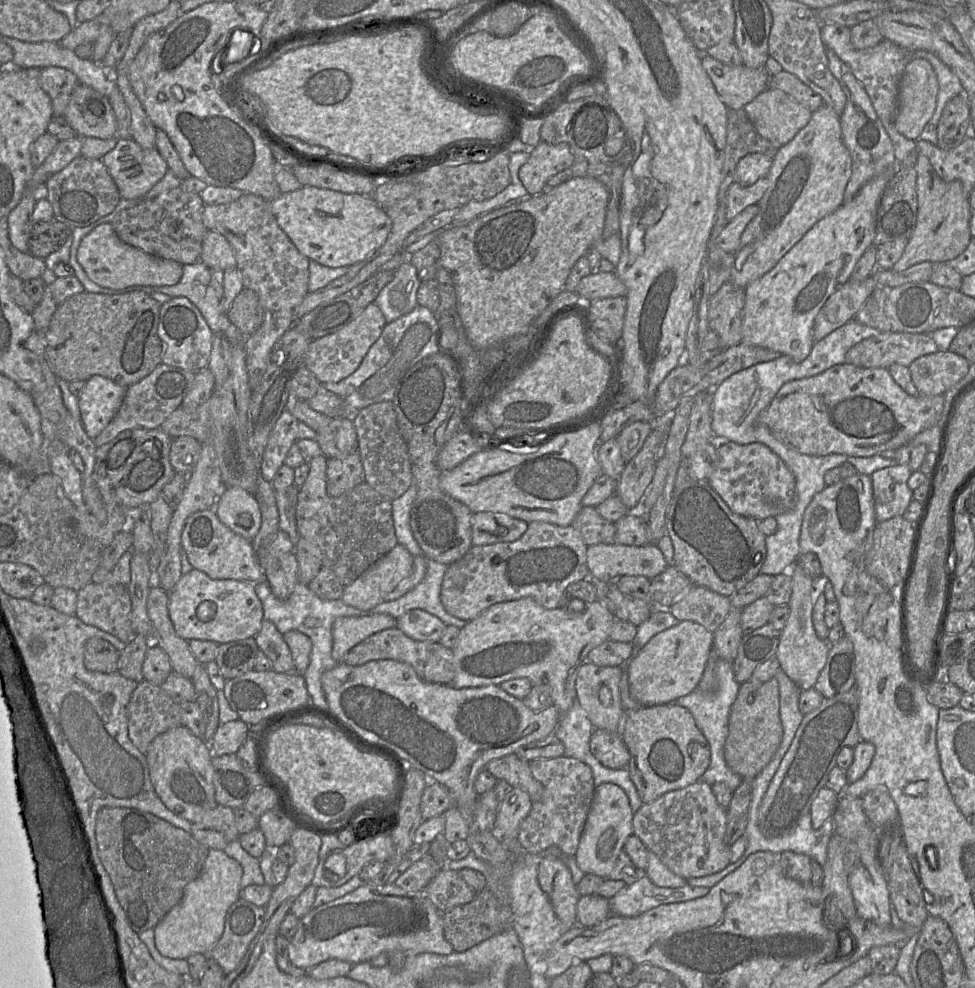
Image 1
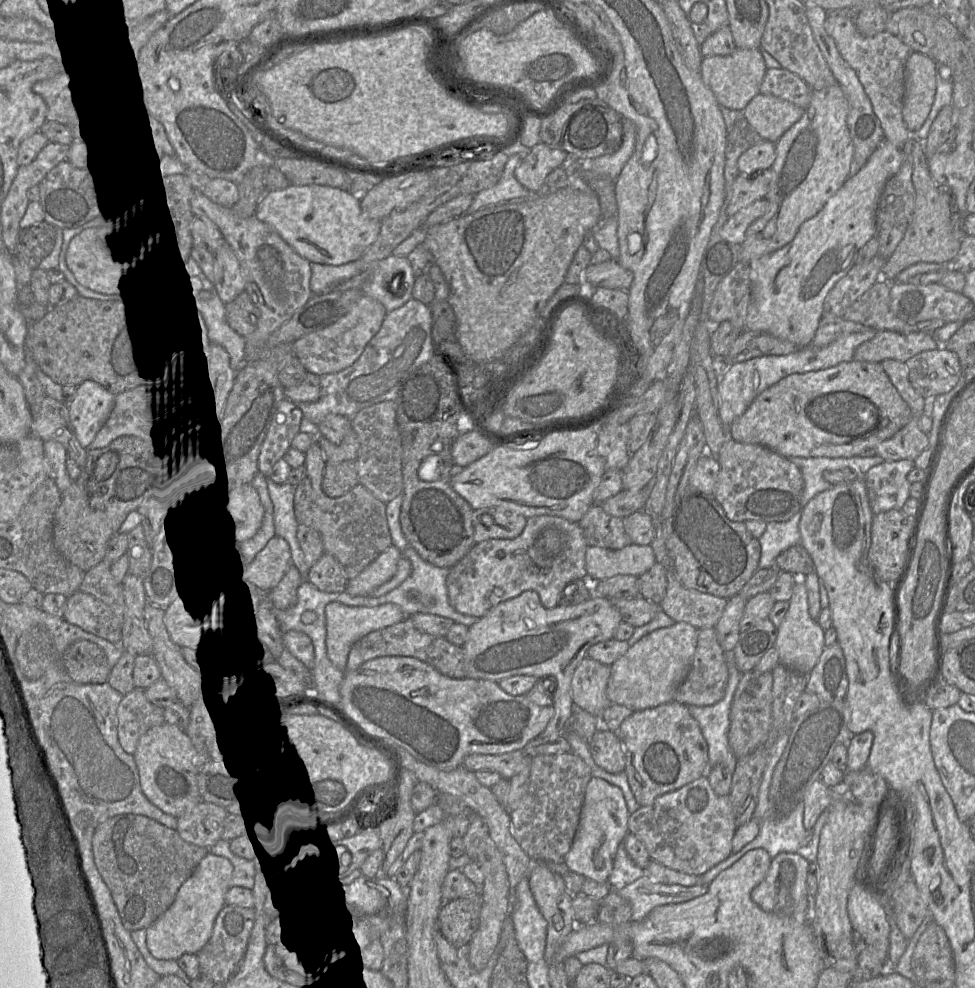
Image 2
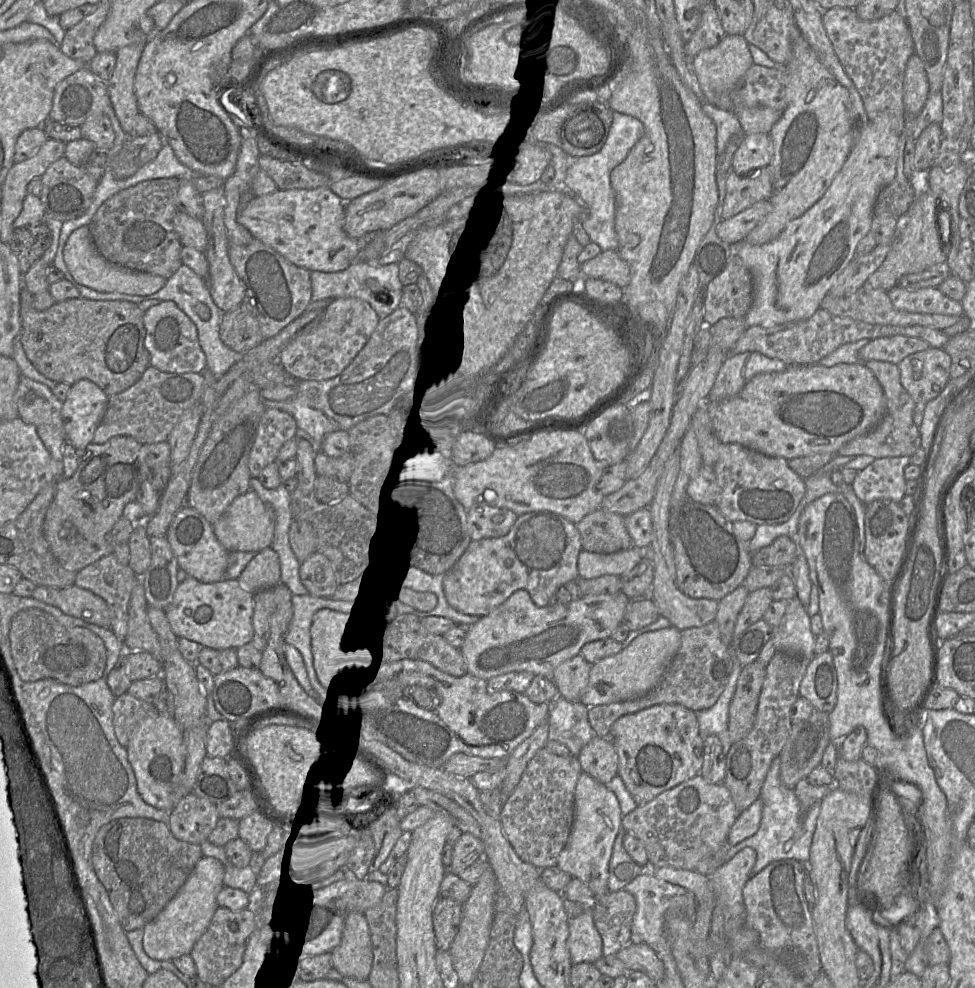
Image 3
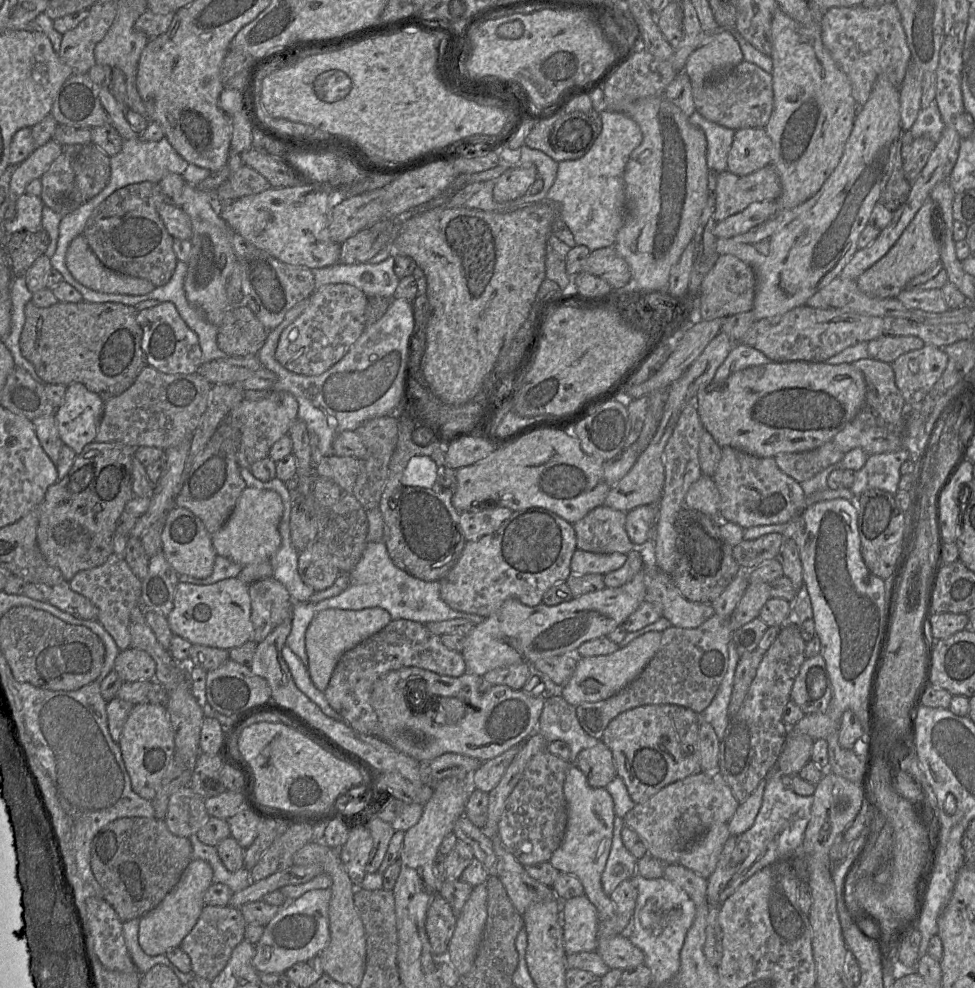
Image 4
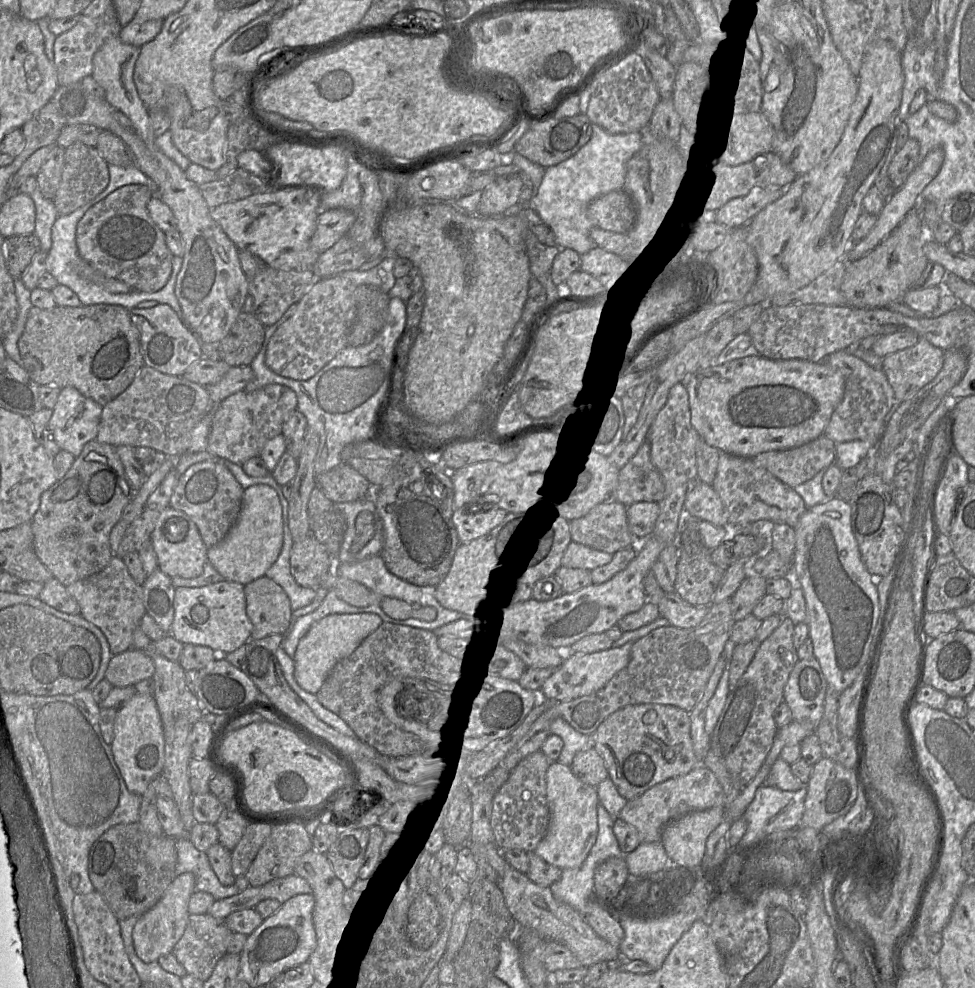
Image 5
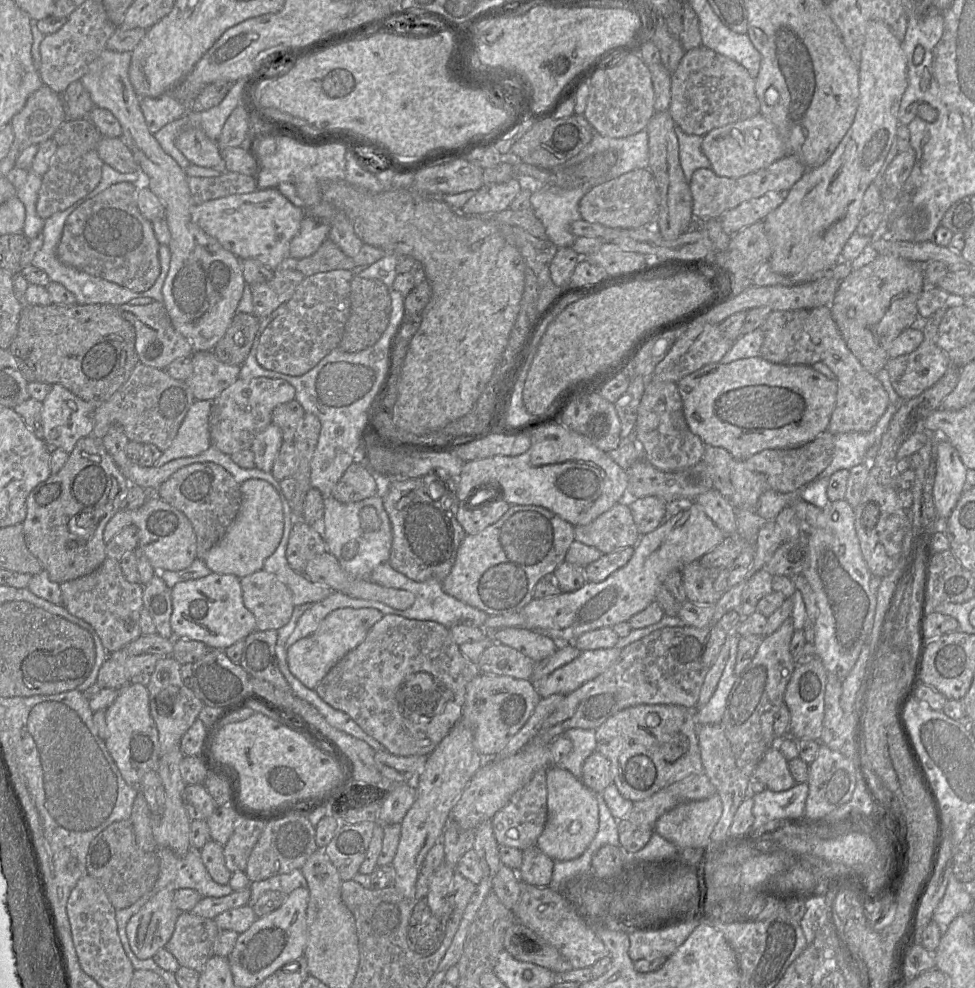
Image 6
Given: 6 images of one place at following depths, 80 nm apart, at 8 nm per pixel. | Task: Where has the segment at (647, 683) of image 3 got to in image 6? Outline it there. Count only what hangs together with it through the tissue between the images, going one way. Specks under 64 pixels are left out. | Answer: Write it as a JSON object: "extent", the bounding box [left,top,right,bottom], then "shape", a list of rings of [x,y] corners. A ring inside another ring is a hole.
{"extent":[535,647,621,699],"shape":[[[615,647],[581,651],[571,662],[557,668],[535,684],[540,699],[552,694],[567,695],[608,669],[621,654]]]}

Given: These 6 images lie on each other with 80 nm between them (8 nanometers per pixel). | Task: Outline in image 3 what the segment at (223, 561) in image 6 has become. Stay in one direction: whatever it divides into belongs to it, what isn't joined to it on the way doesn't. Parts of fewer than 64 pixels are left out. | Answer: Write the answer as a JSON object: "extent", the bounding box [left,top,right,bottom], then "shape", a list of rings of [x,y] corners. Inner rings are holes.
{"extent":[213,489,275,553],"shape":[[[252,489],[237,496],[221,517],[213,523],[213,531],[217,540],[228,552],[258,553],[271,547],[274,529],[275,517],[272,509]]]}

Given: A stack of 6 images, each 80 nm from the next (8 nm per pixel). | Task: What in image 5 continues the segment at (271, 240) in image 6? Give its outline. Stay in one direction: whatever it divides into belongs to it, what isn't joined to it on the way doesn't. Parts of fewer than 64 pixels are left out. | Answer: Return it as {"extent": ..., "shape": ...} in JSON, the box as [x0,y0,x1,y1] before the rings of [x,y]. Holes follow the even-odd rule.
{"extent":[210,186,321,270],"shape":[[[310,186],[272,187],[263,193],[210,208],[210,215],[238,250],[249,251],[258,257],[263,265],[277,269],[307,270],[312,269],[321,254],[310,245],[321,211],[321,195],[320,190]]]}

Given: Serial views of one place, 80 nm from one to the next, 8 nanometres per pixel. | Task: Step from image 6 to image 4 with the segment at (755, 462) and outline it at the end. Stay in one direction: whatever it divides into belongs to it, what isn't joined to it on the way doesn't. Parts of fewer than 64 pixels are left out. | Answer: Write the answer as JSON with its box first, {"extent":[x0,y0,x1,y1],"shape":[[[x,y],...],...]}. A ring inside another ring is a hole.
{"extent":[774,441,843,484],"shape":[[[830,441],[806,452],[780,453],[774,459],[783,473],[801,484],[827,467],[837,464],[843,456],[840,448]]]}

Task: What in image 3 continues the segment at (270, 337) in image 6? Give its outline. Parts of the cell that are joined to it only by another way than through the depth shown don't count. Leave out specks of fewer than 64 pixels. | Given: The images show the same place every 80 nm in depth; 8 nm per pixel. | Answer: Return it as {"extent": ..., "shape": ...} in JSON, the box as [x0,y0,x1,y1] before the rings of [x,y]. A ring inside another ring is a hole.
{"extent":[279,297,380,380],"shape":[[[355,297],[332,299],[325,308],[320,322],[311,329],[303,329],[289,341],[279,355],[279,362],[286,373],[297,380],[327,380],[339,375],[353,360],[374,332],[380,317],[375,309],[366,301]]]}

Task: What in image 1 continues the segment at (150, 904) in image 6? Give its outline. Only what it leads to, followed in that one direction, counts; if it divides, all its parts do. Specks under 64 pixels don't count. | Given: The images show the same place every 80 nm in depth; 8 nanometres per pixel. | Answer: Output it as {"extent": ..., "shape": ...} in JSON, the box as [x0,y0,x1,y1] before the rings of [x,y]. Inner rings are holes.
{"extent":[153,849,242,960],"shape":[[[209,849],[200,875],[185,887],[181,901],[153,929],[155,945],[162,956],[186,960],[193,954],[205,955],[214,947],[223,934],[228,909],[240,898],[242,874],[242,867],[237,861],[222,850]]]}

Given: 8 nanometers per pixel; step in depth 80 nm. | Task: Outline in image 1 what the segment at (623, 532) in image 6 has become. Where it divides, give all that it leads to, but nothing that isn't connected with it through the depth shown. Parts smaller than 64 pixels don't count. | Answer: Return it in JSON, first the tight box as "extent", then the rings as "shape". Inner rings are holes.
{"extent":[571,506,615,546],"shape":[[[582,506],[571,525],[580,533],[587,546],[600,543],[613,544],[615,542],[615,524],[603,518],[594,506]]]}

